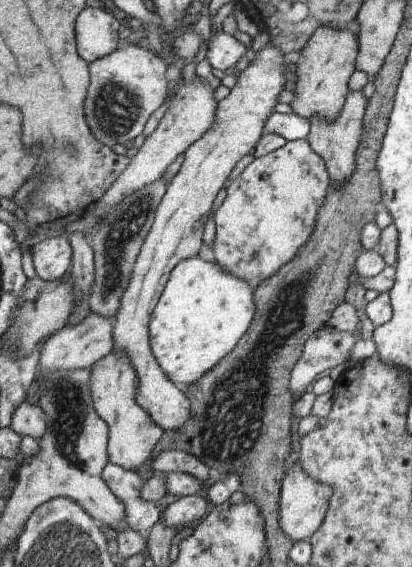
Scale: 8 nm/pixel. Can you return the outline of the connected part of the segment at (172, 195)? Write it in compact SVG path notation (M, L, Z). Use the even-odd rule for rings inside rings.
M269 38L267 44L255 53L251 63L247 63L247 67L237 75L229 95L218 103L213 125L185 149L181 168L155 207L153 222L135 259L129 285L121 295L112 329L112 348L127 355L137 377L135 399L163 433L174 433L189 421L189 401L180 386L165 378L151 353L148 331L150 313L173 267L179 261L196 257L201 252L203 225L213 200L235 163L251 153L259 142L267 117L273 115L273 107L279 103L277 95L283 91L287 82L285 79L294 76L297 71L301 51L303 47L293 53L283 53Z

